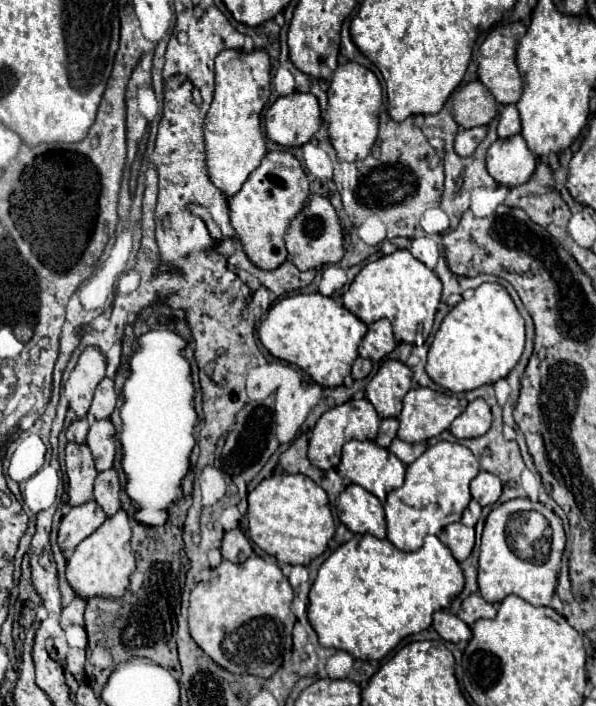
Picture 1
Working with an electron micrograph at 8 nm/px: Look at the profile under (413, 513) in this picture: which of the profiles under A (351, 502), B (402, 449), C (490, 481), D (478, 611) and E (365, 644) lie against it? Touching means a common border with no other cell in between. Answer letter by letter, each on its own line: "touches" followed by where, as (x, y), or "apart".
A: touches (385, 520)
B: touches (418, 457)
C: touches (469, 484)
D: apart
E: touches (414, 549)

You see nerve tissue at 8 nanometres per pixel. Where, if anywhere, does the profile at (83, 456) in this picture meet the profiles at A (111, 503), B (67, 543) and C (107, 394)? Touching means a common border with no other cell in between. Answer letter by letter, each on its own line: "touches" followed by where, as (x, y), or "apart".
A: touches (93, 485)
B: touches (83, 503)
C: apart

